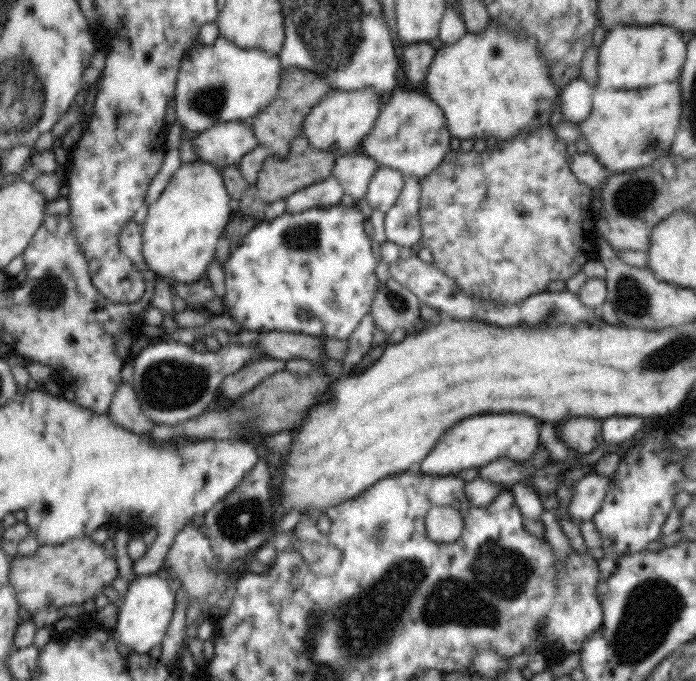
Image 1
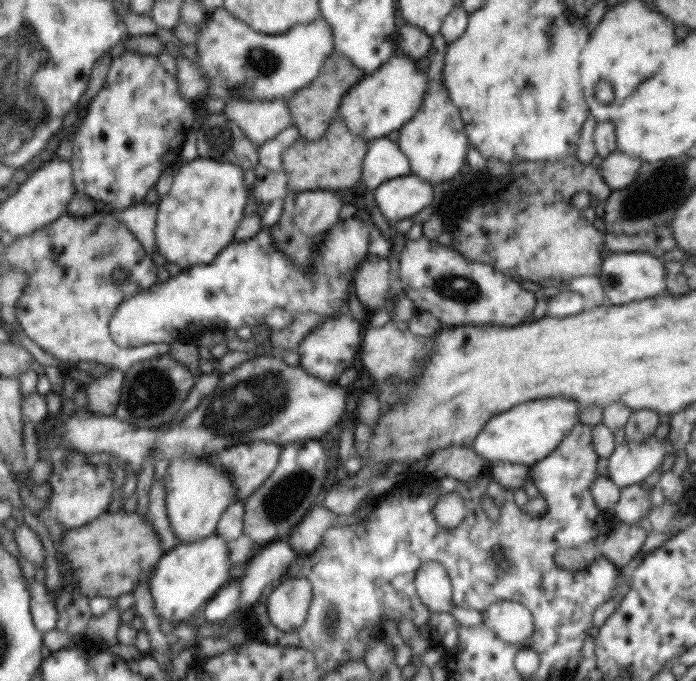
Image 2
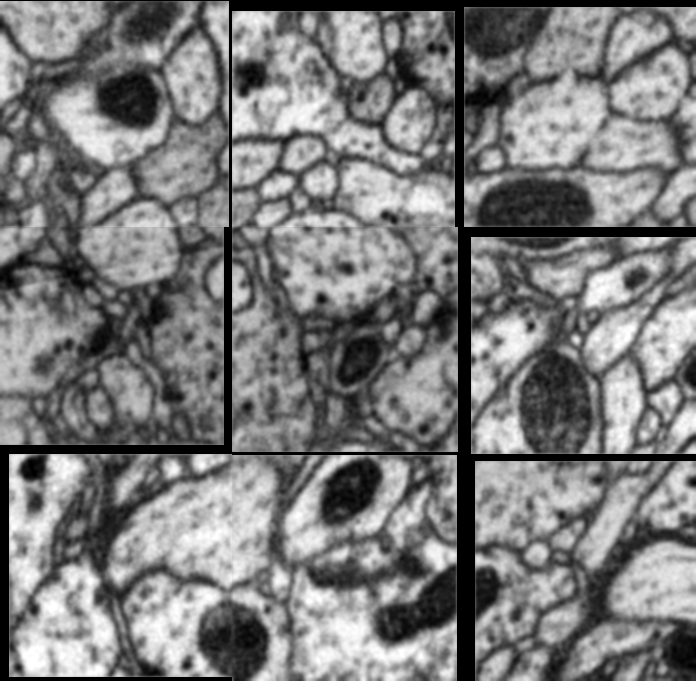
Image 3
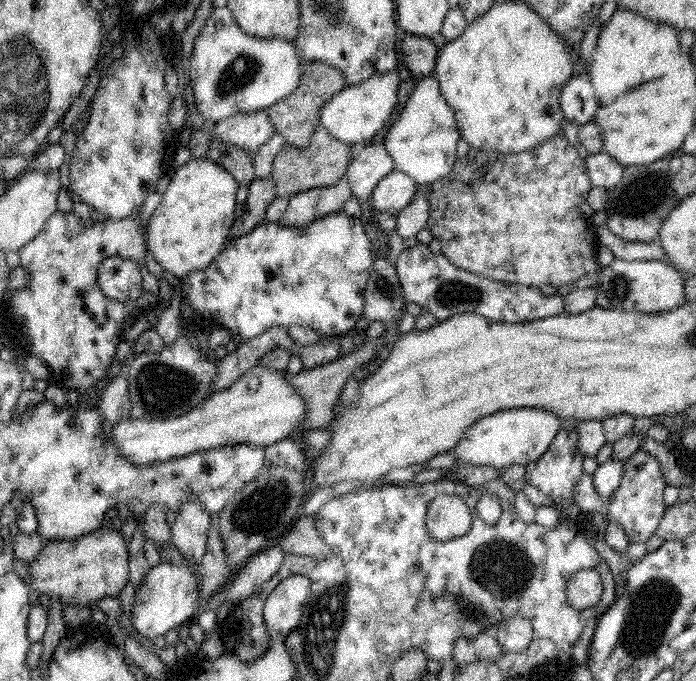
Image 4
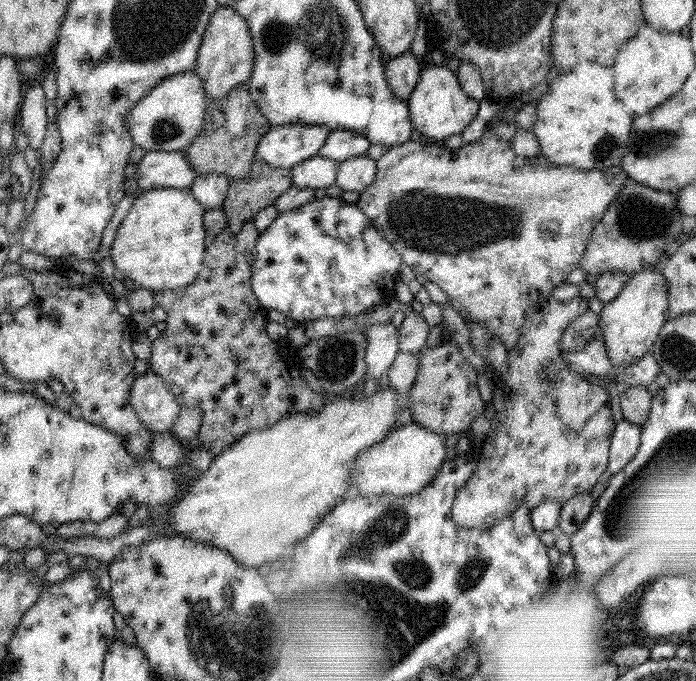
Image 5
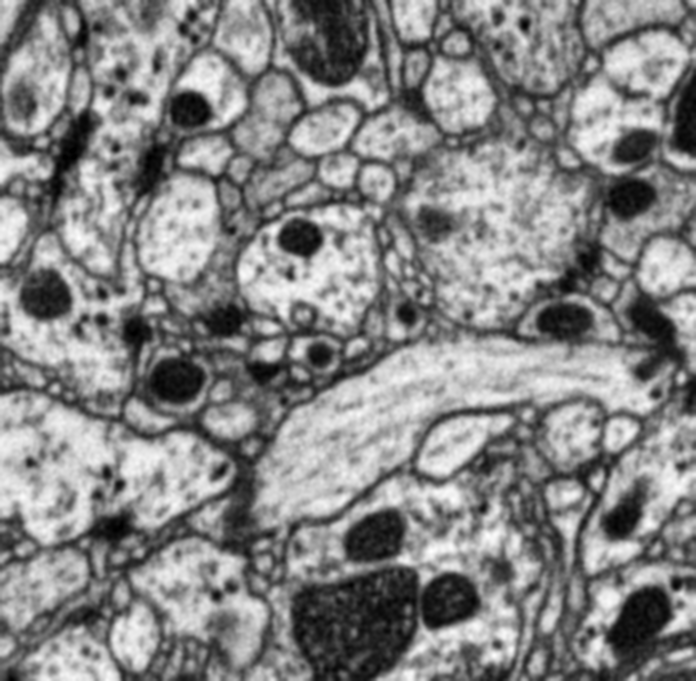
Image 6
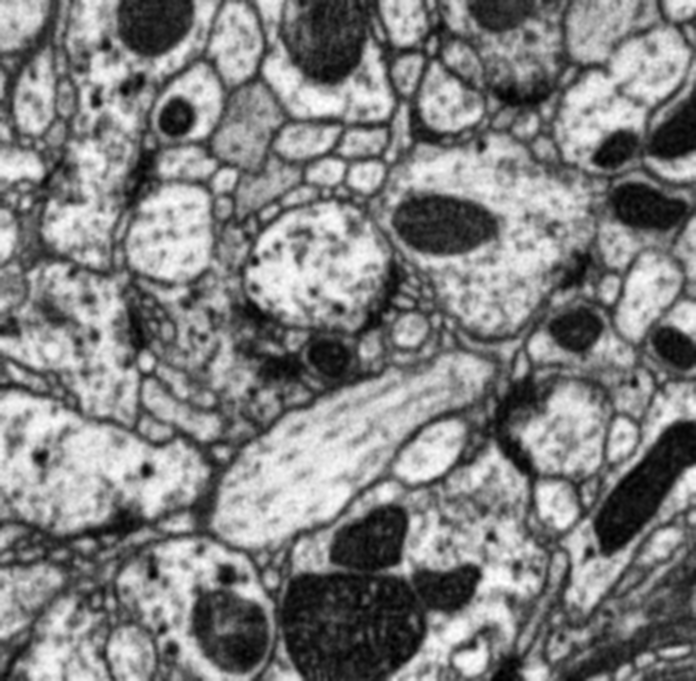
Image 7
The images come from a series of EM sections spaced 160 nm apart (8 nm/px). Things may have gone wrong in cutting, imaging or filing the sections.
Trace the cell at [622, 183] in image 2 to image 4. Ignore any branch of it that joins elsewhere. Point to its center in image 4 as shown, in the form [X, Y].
[603, 172]

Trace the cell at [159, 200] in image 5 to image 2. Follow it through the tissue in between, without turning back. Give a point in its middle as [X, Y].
[198, 219]

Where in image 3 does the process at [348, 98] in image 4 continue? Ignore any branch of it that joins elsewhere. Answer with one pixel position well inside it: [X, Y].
[244, 165]

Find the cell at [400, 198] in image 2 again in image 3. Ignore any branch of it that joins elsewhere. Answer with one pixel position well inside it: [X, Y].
[322, 181]

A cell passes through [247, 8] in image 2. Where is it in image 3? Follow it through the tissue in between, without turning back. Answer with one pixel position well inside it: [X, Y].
[193, 75]

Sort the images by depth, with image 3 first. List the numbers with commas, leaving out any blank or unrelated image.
3, 5, 7, 6, 1, 4, 2

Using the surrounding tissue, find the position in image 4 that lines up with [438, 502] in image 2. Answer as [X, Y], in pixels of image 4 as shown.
[438, 502]

